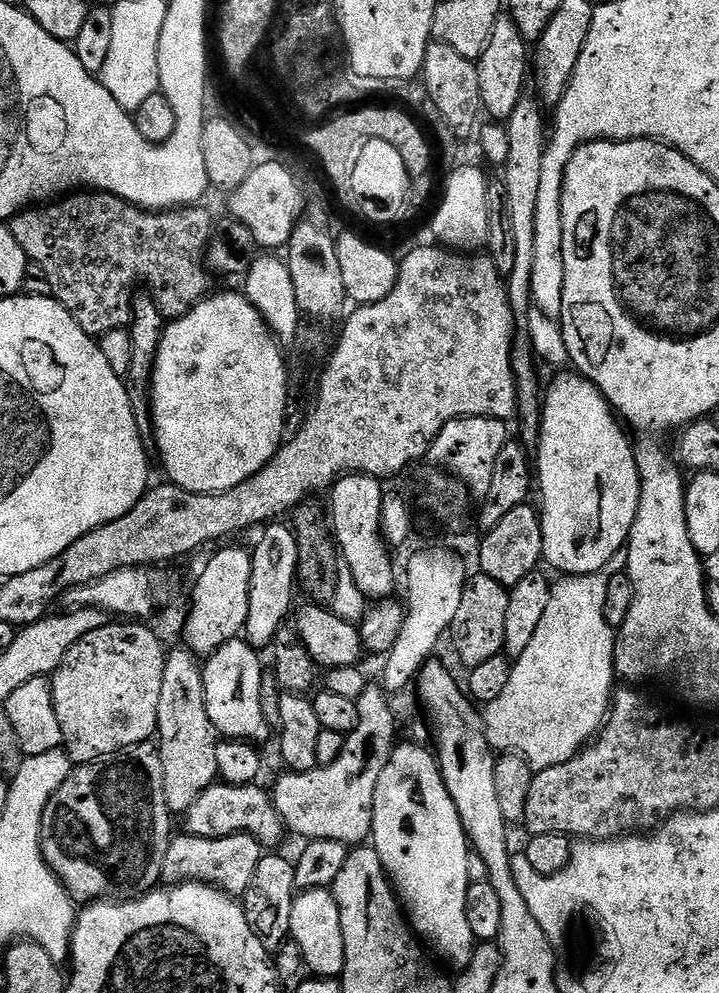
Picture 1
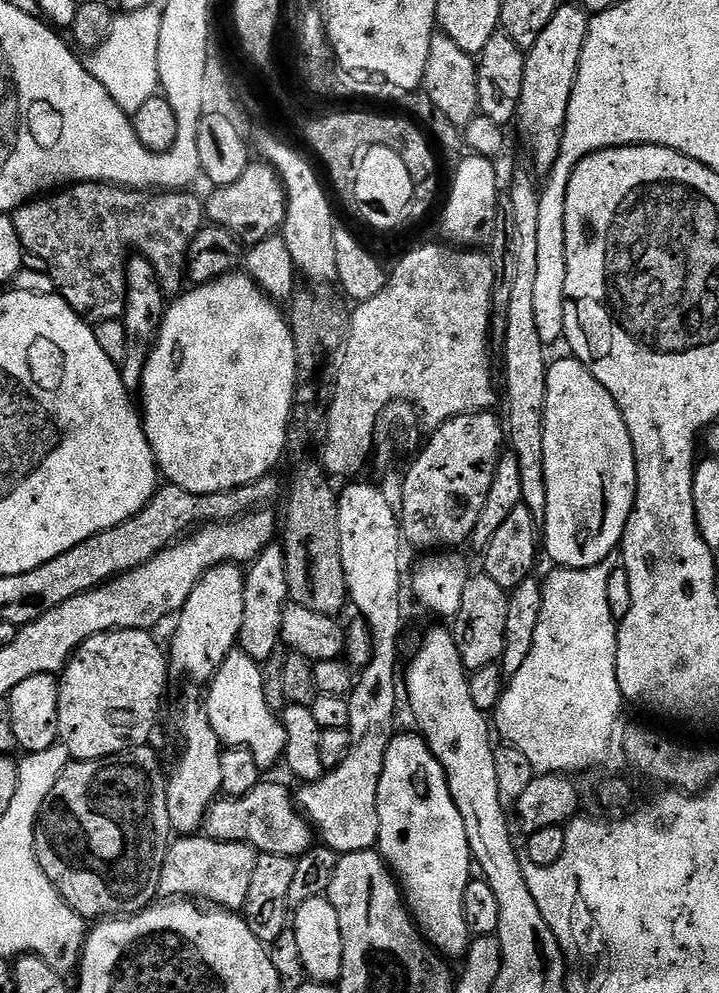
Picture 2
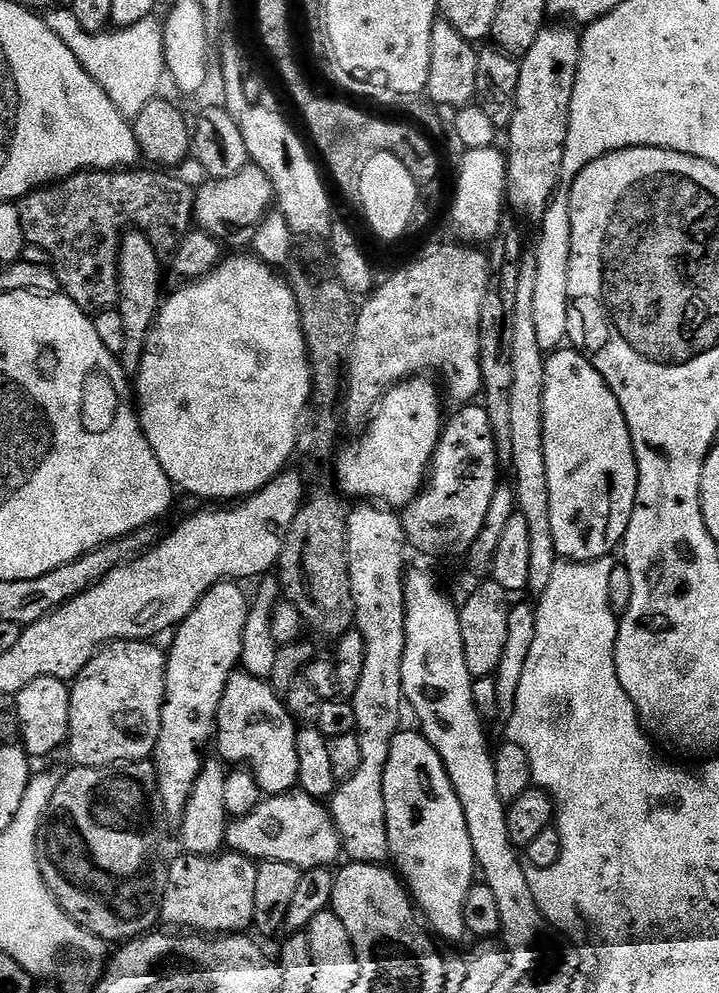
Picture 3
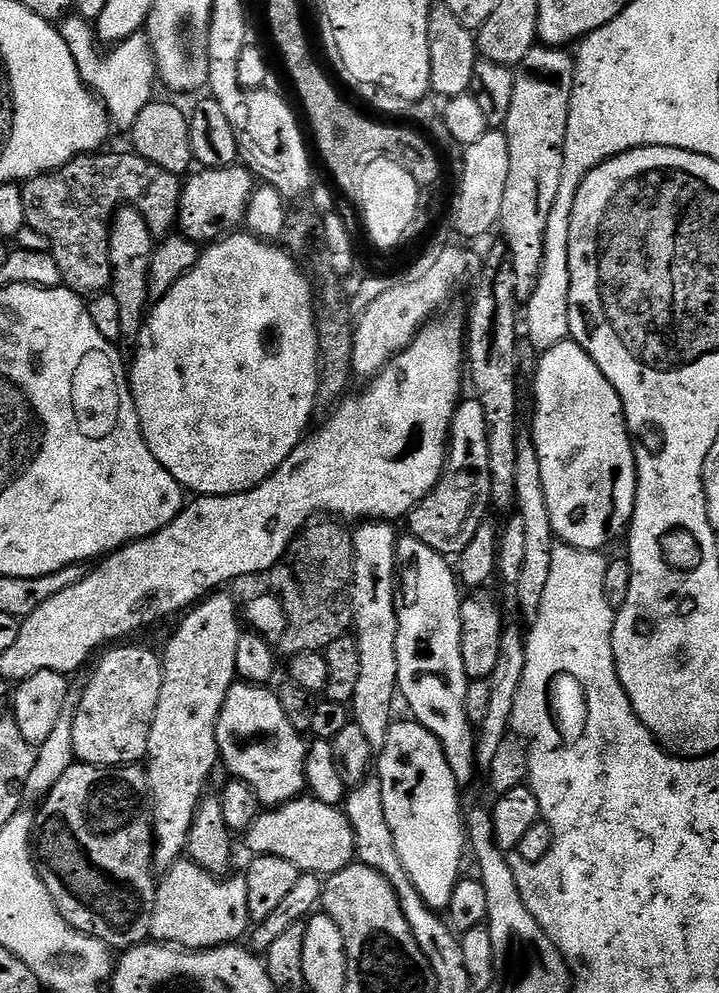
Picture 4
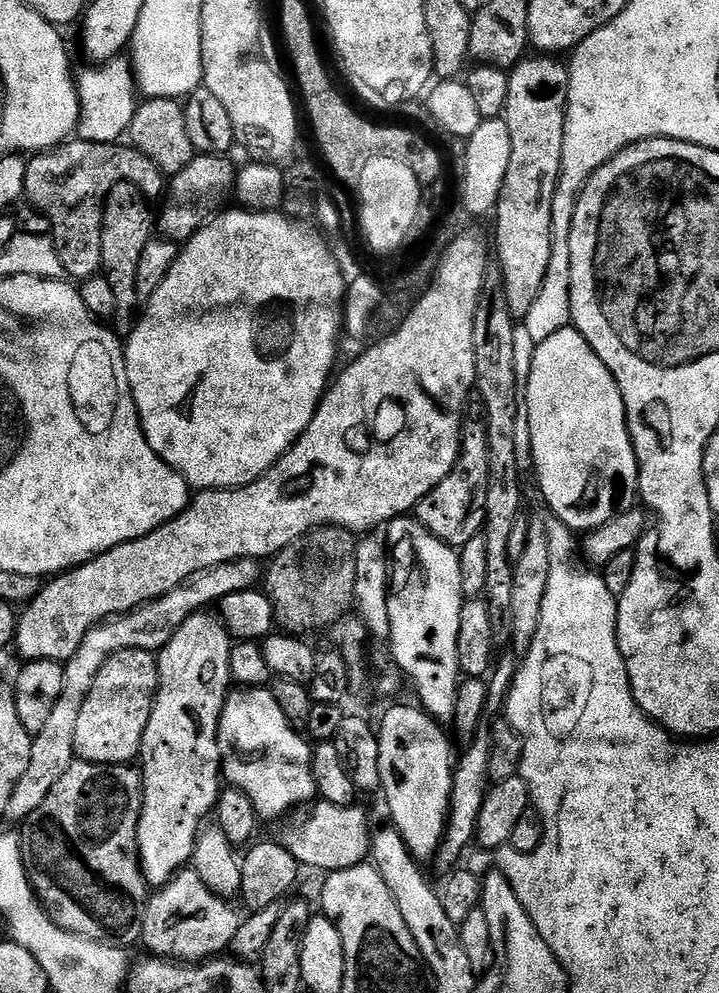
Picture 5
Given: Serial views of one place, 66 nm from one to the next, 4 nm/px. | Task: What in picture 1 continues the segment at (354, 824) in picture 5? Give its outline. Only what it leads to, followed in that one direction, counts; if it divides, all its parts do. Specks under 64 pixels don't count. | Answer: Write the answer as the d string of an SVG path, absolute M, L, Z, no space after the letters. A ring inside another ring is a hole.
M223 782L211 784L209 788L202 790L202 794L198 794L198 802L194 802L194 806L190 806L190 810L183 813L183 831L198 838L226 838L230 834L245 832L262 846L278 843L286 836L286 829L280 823L278 810L272 805L269 789L260 787L259 783L242 786Z

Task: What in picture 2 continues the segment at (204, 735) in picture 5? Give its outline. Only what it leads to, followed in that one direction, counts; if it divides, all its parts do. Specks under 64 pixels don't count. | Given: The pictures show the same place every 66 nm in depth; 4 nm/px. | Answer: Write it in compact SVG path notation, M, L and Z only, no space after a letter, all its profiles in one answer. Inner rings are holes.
M234 564L211 568L194 586L190 598L178 613L176 633L172 636L170 664L196 684L207 685L222 662L237 647L242 630L242 594L245 573Z

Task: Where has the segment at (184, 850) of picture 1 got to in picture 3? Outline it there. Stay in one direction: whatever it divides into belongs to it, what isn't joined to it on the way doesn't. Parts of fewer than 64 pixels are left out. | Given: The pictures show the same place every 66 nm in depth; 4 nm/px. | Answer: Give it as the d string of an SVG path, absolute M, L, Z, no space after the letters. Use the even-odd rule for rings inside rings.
M221 851L211 856L180 854L168 868L168 881L163 881L162 895L158 900L158 912L164 915L168 924L177 924L177 929L191 930L196 934L240 934L253 927L254 881L257 880L257 861L243 852Z

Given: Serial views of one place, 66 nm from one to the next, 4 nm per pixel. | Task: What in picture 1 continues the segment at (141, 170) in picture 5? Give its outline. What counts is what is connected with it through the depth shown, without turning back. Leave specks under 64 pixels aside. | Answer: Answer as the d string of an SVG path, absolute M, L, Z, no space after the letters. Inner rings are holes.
M80 190L55 202L24 209L10 221L18 246L28 255L33 265L40 267L39 275L48 281L52 296L86 330L86 334L99 338L110 330L128 328L132 323L132 302L136 280L148 283L151 293L165 321L177 320L192 311L194 305L209 295L206 267L208 243L212 237L214 219L204 206L189 206L171 210L145 210L111 196L109 192Z

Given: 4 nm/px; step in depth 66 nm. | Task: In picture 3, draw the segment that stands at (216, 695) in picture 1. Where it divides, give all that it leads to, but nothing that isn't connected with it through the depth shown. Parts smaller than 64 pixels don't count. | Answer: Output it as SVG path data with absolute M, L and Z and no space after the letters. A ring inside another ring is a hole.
M243 670L233 672L226 682L214 725L214 745L221 761L249 768L261 793L291 792L298 778L297 731L297 721L268 680L259 680Z

